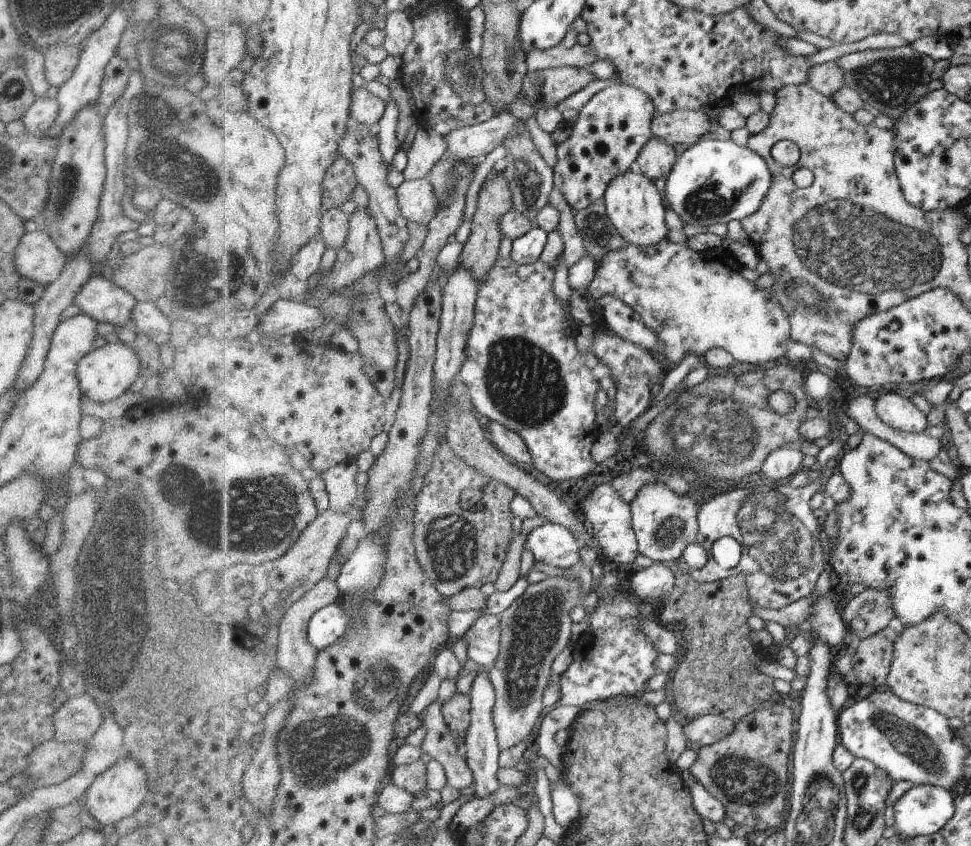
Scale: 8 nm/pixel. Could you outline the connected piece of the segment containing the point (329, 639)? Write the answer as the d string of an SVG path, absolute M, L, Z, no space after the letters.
M339 603L332 604L314 615L308 628L308 640L312 642L312 646L323 651L346 635L348 624L346 610Z

